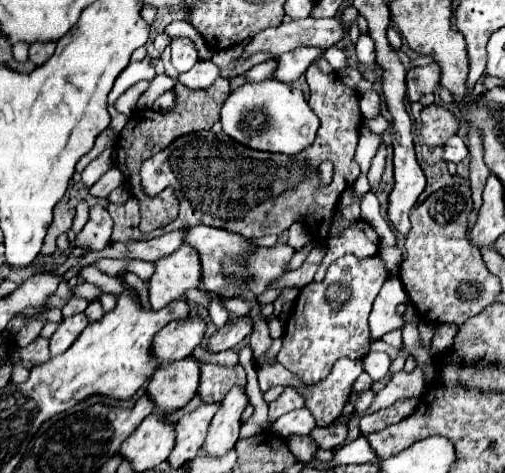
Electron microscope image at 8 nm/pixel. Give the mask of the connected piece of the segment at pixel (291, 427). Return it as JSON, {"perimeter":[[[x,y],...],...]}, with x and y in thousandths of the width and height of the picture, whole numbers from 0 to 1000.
{"perimeter":[[[610,863],[570,871],[535,901],[535,909],[547,913],[554,926],[570,926],[574,918],[602,918],[606,922],[622,905],[626,905],[626,892],[618,888],[618,875],[610,871]]]}

